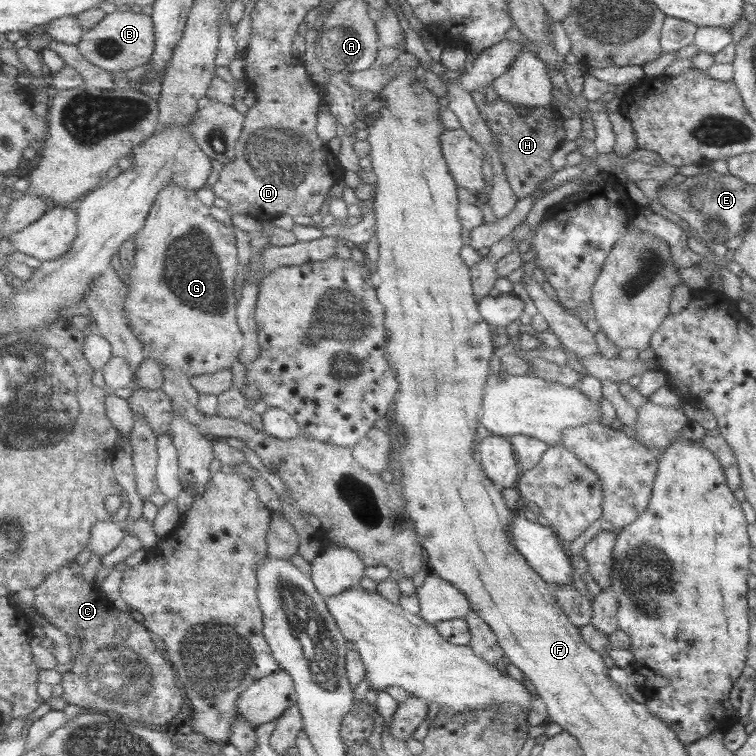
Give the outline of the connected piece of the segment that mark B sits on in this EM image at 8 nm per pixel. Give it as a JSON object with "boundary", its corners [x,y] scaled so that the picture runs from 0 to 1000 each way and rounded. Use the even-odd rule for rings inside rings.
{"boundary":[[[152,13],[142,17],[127,36],[114,40],[103,63],[104,69],[123,85],[153,98],[181,87],[196,87],[206,58],[208,46],[201,21],[188,19],[183,13]]]}

